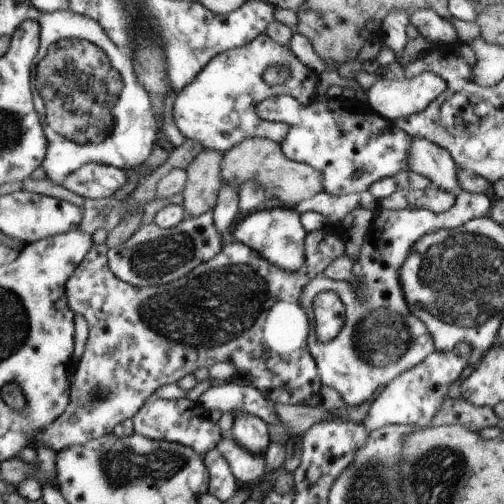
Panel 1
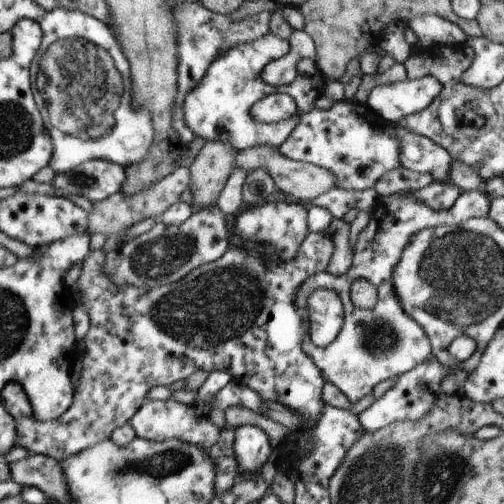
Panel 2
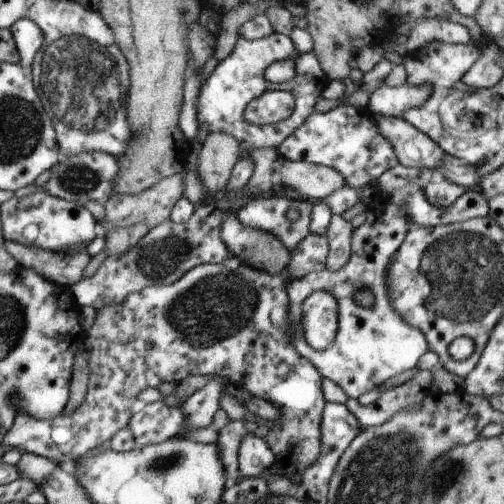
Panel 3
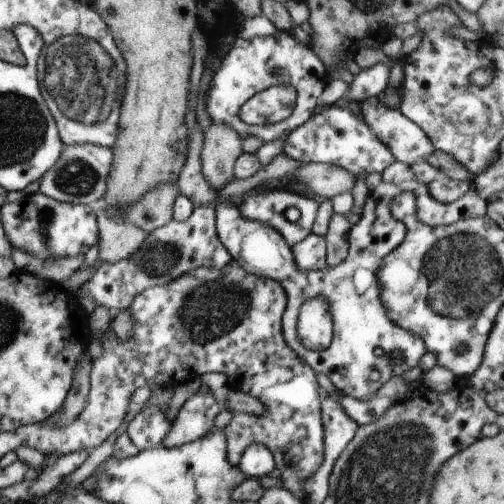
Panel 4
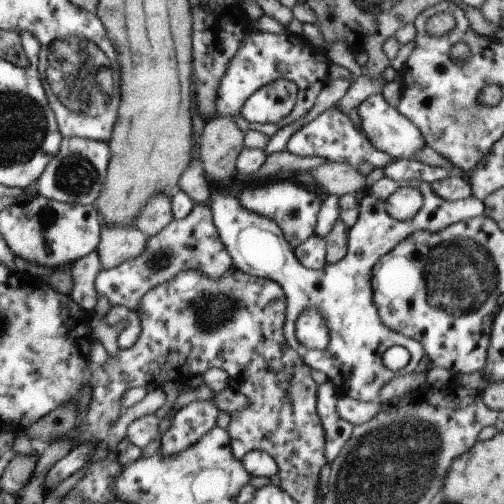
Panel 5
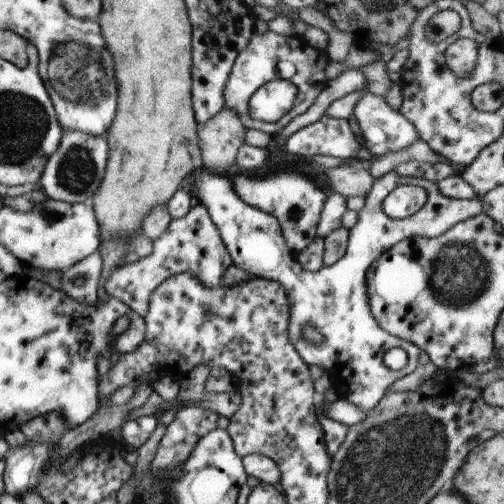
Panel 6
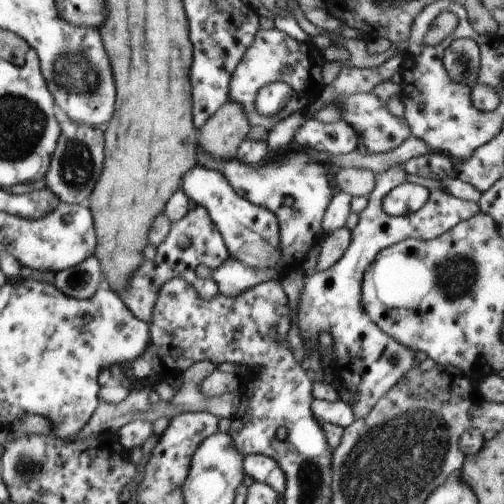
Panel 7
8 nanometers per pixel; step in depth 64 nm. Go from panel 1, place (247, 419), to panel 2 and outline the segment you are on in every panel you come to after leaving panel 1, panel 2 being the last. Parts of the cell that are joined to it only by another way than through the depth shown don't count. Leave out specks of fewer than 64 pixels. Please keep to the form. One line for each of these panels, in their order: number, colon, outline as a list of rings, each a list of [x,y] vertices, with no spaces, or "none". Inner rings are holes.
2: [[[239,426],[235,430],[235,442],[233,442],[233,452],[237,458],[237,464],[241,472],[245,474],[259,474],[261,466],[267,462],[271,454],[269,440],[263,430],[257,426]]]

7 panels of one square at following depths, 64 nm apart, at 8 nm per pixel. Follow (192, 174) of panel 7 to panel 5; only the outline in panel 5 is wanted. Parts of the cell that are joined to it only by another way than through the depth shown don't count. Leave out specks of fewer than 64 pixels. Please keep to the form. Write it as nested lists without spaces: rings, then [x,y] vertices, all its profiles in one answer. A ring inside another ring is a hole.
[[[383,174],[381,180],[377,180],[373,186],[367,188],[367,192],[363,194],[357,206],[359,218],[349,228],[347,254],[337,264],[325,264],[321,270],[309,270],[295,258],[293,248],[287,244],[281,228],[275,222],[271,222],[271,218],[265,218],[241,206],[239,198],[235,198],[233,192],[227,190],[227,186],[209,182],[209,204],[207,206],[211,210],[217,236],[233,260],[233,268],[253,278],[271,278],[285,292],[283,300],[287,302],[287,308],[285,308],[283,336],[285,336],[287,346],[291,346],[291,350],[295,350],[309,368],[319,370],[327,376],[327,382],[333,384],[337,398],[339,396],[353,398],[363,404],[377,402],[379,390],[389,380],[411,374],[415,366],[419,364],[421,356],[425,354],[423,346],[417,340],[397,334],[381,322],[379,310],[375,308],[375,302],[373,302],[373,290],[371,290],[373,266],[379,262],[381,256],[389,254],[395,246],[399,246],[399,242],[403,242],[409,234],[415,234],[415,232],[437,234],[457,222],[477,218],[485,212],[483,202],[477,200],[473,194],[465,200],[449,202],[449,200],[439,198],[431,190],[429,182],[421,182],[421,180],[395,182]],[[399,188],[417,188],[423,194],[423,206],[411,220],[405,220],[405,222],[395,222],[395,218],[391,218],[385,210],[387,198]],[[305,310],[317,310],[323,316],[327,334],[329,334],[329,344],[325,346],[325,350],[305,348],[297,340],[295,324],[297,324],[297,318]],[[395,344],[403,346],[411,354],[409,364],[399,372],[387,370],[381,360],[383,354]]]

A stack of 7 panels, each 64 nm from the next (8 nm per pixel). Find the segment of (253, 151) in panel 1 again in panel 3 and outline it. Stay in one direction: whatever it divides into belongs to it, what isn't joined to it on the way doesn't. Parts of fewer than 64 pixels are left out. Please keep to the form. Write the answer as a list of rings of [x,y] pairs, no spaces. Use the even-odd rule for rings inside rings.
[[[277,158],[273,170],[279,176],[277,182],[281,186],[295,188],[301,200],[307,200],[307,202],[319,202],[331,196],[333,192],[345,188],[345,178],[339,174],[339,170],[333,170],[329,166]]]

